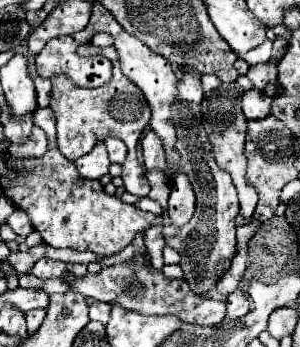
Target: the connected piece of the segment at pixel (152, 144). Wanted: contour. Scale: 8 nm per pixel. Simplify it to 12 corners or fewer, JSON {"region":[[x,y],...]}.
{"region":[[152,130],[142,138],[144,164],[166,170],[164,142]]}

